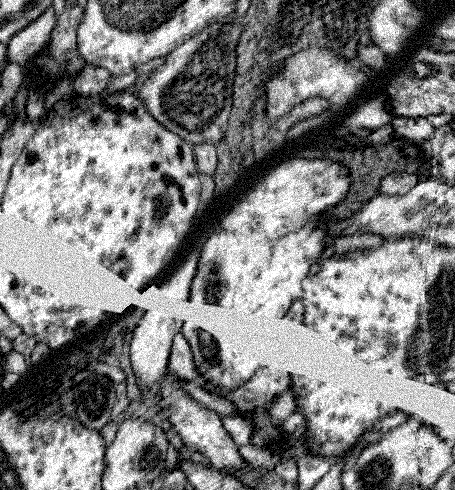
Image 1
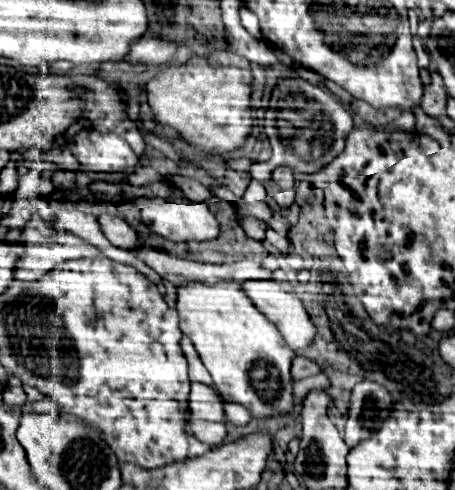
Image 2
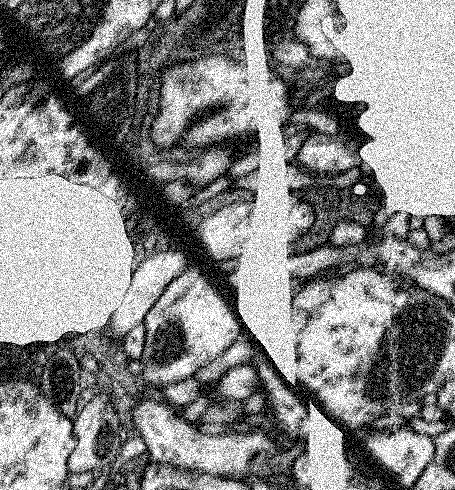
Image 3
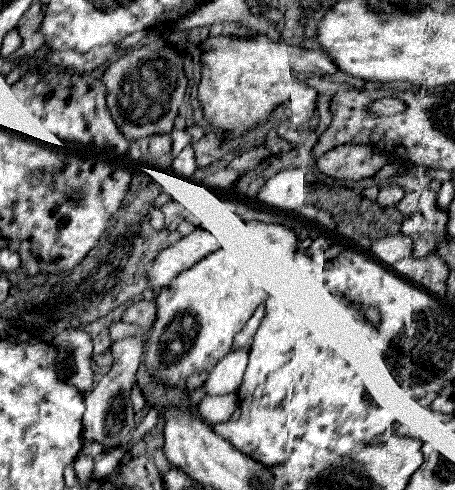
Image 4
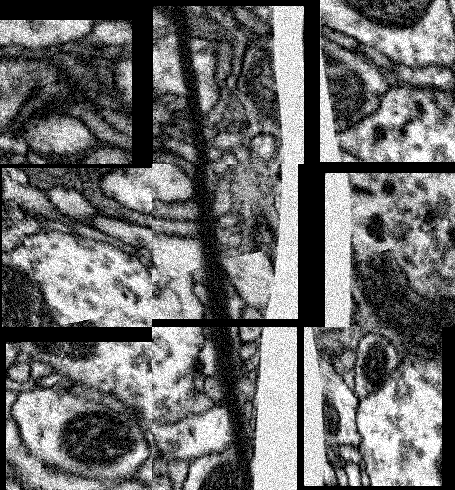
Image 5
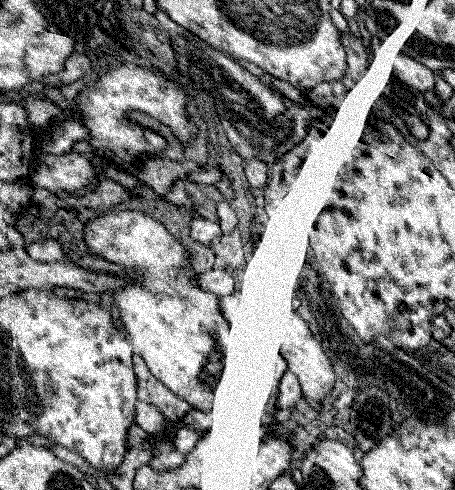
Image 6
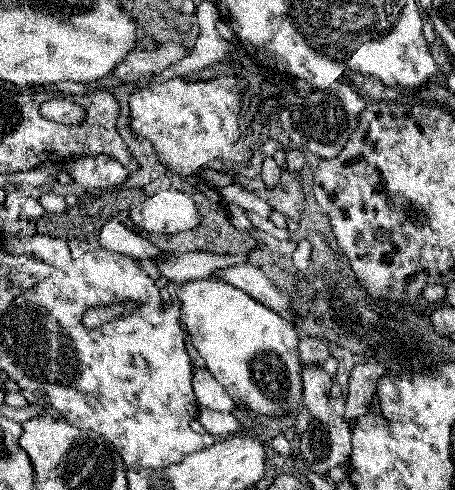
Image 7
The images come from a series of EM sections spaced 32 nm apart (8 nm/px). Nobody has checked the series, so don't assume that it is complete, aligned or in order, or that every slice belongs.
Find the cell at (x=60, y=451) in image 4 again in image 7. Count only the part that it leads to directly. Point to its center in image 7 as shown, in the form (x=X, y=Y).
(x=446, y=471)

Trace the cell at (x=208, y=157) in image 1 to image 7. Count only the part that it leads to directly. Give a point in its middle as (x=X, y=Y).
(x=295, y=160)

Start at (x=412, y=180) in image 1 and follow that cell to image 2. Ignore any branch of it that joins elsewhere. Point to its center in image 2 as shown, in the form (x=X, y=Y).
(x=115, y=229)

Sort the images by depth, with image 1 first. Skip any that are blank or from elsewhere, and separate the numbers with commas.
1, 6, 3, 5, 2, 4, 7

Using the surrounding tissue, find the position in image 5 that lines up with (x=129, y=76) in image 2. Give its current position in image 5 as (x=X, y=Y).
(x=94, y=58)

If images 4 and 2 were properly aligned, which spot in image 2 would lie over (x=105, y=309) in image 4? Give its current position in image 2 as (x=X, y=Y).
(x=342, y=361)

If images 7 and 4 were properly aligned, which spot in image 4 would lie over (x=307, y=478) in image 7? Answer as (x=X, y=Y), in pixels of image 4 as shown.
(x=123, y=453)

